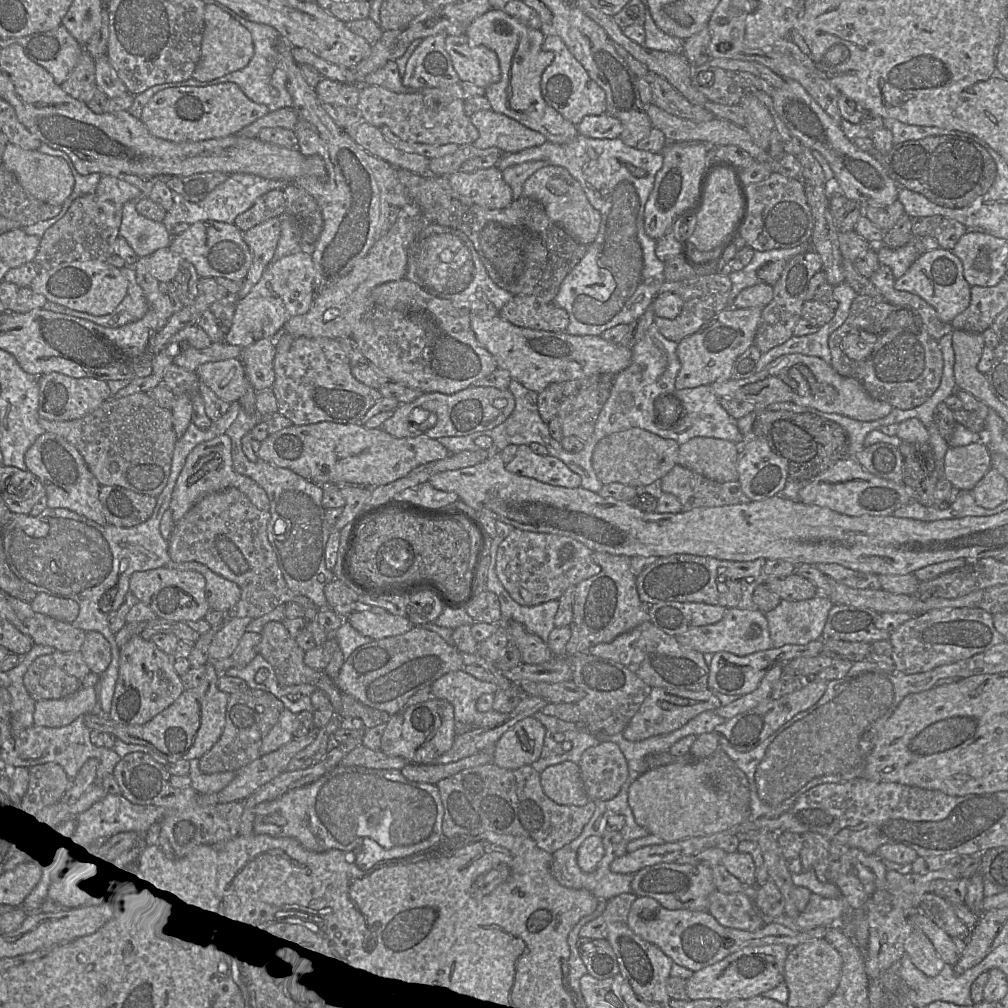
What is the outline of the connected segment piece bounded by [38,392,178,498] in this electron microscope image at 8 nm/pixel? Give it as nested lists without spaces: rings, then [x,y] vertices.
[[[145,392],[108,399],[80,419],[49,421],[40,417],[38,422],[45,432],[62,437],[80,452],[101,486],[121,486],[156,498],[165,488],[178,438],[171,410],[157,405]]]

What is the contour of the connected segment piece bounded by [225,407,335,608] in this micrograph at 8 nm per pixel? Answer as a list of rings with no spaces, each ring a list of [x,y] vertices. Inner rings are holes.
[[[240,409],[236,419],[225,432],[231,439],[231,456],[234,470],[258,483],[267,493],[270,501],[270,520],[267,525],[267,537],[277,557],[278,566],[288,587],[296,594],[308,597],[318,608],[328,608],[324,587],[335,579],[335,575],[325,565],[325,548],[332,527],[328,524],[323,507],[323,487],[298,475],[288,468],[276,466],[262,459],[250,461],[242,450],[242,437],[249,433],[259,421],[258,415]]]

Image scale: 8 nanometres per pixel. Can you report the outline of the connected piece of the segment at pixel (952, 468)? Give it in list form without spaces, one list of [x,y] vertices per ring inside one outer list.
[[[984,442],[949,447],[945,454],[945,478],[959,490],[972,491],[991,467],[991,452]]]

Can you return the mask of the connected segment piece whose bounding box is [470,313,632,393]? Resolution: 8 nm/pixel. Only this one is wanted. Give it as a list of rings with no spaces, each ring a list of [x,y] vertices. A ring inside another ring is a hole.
[[[498,315],[482,319],[470,316],[471,329],[479,344],[495,358],[512,379],[537,393],[552,383],[564,383],[592,375],[618,374],[632,361],[632,348],[610,343],[600,335],[571,335],[566,332],[533,330],[516,326]]]

